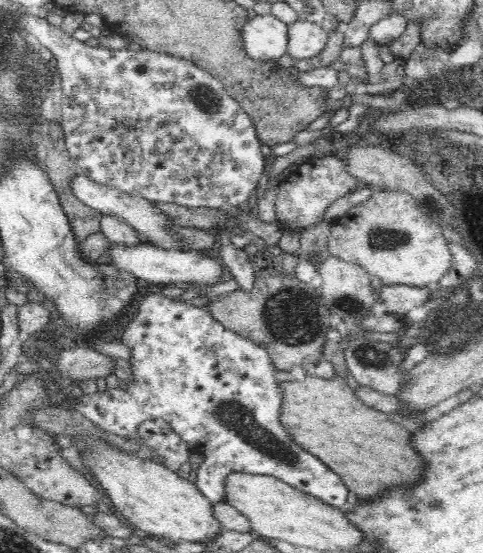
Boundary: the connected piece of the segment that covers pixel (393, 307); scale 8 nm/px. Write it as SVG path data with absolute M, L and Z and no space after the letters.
M382 285L378 290L378 300L385 304L389 314L401 317L412 308L423 306L432 295L432 287L415 287L411 285Z

